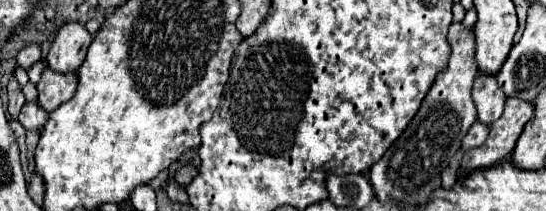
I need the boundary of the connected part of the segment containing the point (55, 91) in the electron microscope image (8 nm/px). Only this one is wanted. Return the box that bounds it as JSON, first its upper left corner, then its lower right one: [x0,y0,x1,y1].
[37,67,77,113]

